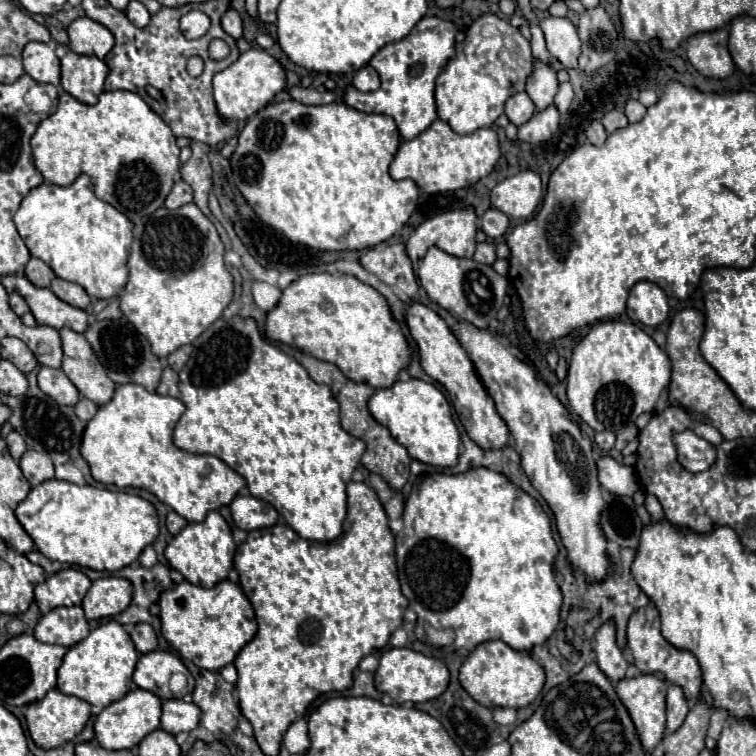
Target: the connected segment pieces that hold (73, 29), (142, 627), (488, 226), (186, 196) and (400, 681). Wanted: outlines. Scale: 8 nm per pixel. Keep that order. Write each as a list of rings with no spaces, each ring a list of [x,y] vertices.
[[[87,16],[73,20],[67,26],[67,34],[69,34],[69,48],[75,54],[97,56],[101,60],[115,44],[113,34],[103,24],[91,20]]]
[[[145,622],[135,624],[135,628],[131,632],[131,640],[133,640],[139,654],[145,654],[145,652],[151,652],[157,648],[157,636],[155,636],[153,628]]]
[[[489,208],[481,218],[481,230],[489,238],[503,238],[509,228],[509,218],[501,214],[497,208]]]
[[[179,180],[179,182],[175,182],[173,190],[165,198],[165,208],[177,210],[177,208],[181,208],[181,206],[185,206],[189,202],[193,202],[193,190],[191,190],[191,186],[187,182]]]
[[[391,648],[387,650],[381,660],[379,668],[375,670],[375,688],[379,692],[389,694],[397,704],[403,702],[427,702],[445,692],[449,684],[449,670],[443,662],[431,656],[423,656],[421,652],[409,650],[409,648]]]

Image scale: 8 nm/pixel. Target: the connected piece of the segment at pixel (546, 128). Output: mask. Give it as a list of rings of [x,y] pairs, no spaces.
[[[549,106],[543,112],[535,112],[533,118],[519,128],[519,140],[527,144],[541,144],[551,140],[557,128],[559,128],[559,112],[555,106]]]

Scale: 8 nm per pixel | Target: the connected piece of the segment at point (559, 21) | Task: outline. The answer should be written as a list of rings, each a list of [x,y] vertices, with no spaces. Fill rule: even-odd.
[[[545,16],[541,20],[541,28],[545,34],[547,50],[553,54],[553,58],[557,58],[563,68],[575,70],[577,60],[581,56],[581,42],[579,42],[577,30],[569,22],[569,18]]]

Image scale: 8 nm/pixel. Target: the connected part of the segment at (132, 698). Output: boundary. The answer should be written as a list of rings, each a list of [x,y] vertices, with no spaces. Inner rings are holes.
[[[133,688],[127,692],[121,700],[109,704],[97,718],[95,718],[95,740],[107,748],[107,750],[123,750],[123,748],[133,748],[137,746],[149,732],[159,728],[159,718],[161,718],[161,700],[141,688]]]

